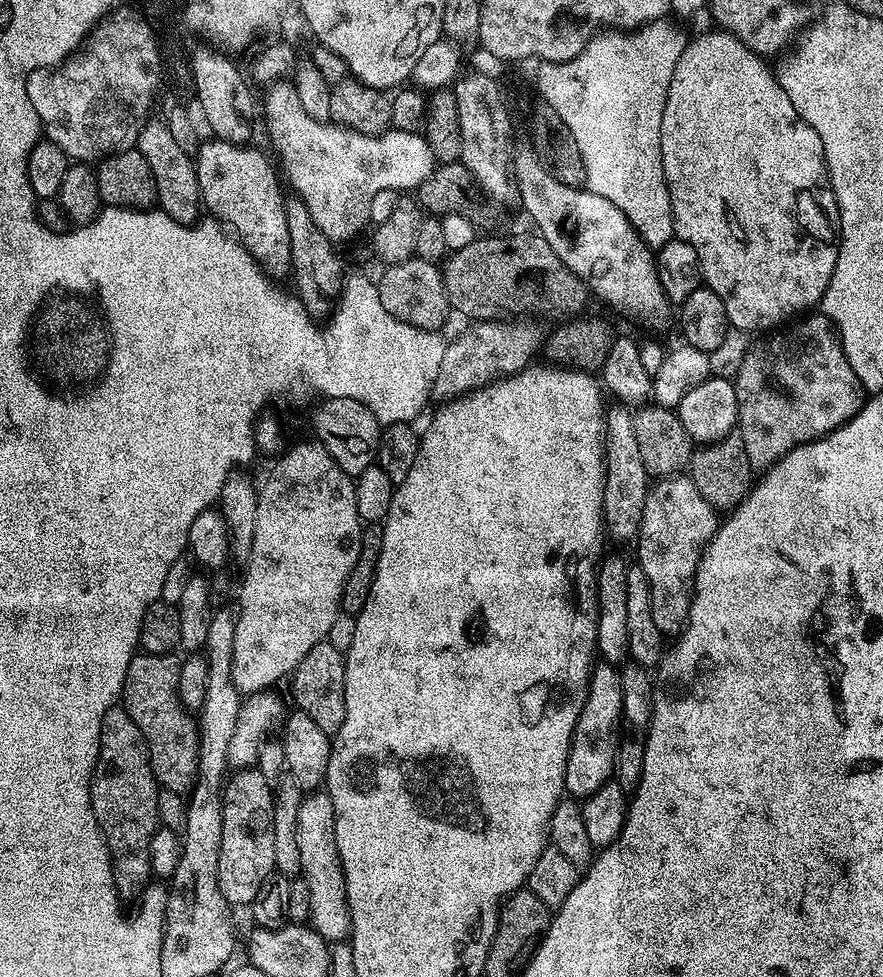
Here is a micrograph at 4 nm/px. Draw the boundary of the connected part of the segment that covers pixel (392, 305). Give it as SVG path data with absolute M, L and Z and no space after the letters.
M413 258L411 260L397 260L387 265L381 276L378 276L376 289L378 298L382 298L382 306L394 314L402 322L427 332L440 332L443 324L448 320L450 305L443 271L429 260Z

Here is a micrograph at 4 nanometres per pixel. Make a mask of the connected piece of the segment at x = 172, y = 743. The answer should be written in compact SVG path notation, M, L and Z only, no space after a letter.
M141 651L132 657L126 670L126 682L122 693L122 706L130 718L134 718L134 726L142 730L142 738L148 747L148 761L157 785L165 792L187 793L196 782L196 766L198 764L198 724L179 700L178 680L181 661L167 652Z

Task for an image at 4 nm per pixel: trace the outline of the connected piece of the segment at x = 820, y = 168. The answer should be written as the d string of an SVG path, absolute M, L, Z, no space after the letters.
M731 31L704 32L696 37L693 35L682 50L682 58L678 58L678 66L674 66L674 78L670 78L669 93L666 94L665 110L662 113L662 170L665 172L672 207L672 231L675 239L685 240L690 242L690 246L694 246L703 283L710 290L714 290L718 298L722 298L729 325L740 332L756 332L759 328L776 330L785 322L815 309L826 294L826 286L830 286L840 249L836 199L828 182L822 138L818 138L818 134L814 134L814 126L807 124L798 114L798 110L794 110L790 98L786 98L786 90L782 90L777 73L771 72L768 64L765 57L751 52L739 36L732 35Z

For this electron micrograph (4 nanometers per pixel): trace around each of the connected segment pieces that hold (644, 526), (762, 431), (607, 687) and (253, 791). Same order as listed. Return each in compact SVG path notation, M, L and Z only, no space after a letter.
M673 474L657 479L649 487L640 531L634 540L635 563L646 574L650 586L652 617L665 637L672 638L683 633L692 605L696 567L717 527L717 509L706 502L702 494L698 494L698 486L694 486L691 475Z
M808 314L788 327L773 331L765 335L768 336L765 340L758 341L741 358L740 369L737 370L736 376L734 375L740 411L738 435L746 446L746 454L753 469L756 470L767 470L790 450L822 436L829 436L833 430L854 418L854 414L860 412L860 407L866 399L858 374L850 370L850 362L846 358L844 347L841 346L840 338L827 316Z
M607 662L593 663L592 673L588 675L588 693L586 702L582 706L582 714L574 726L574 734L570 742L570 750L566 758L566 774L564 775L564 791L572 798L587 798L594 790L613 779L616 771L616 750L622 743L620 737L620 724L624 707L622 706L622 678L620 668Z
M256 766L237 768L227 777L222 806L222 850L218 850L218 886L229 905L251 905L258 890L262 890L262 882L266 882L276 867L275 805L273 785Z

